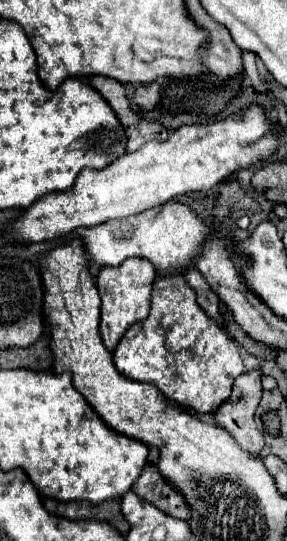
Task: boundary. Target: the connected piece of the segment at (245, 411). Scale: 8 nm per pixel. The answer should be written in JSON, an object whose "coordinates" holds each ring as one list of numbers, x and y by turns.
{"coordinates":[[253,369,239,375,235,379,229,399,215,411,217,423,225,427,235,437,235,441,253,455,259,455,259,451,265,445,263,433,257,429,253,421,255,407,259,405,263,393,261,377,263,377,261,369]]}

